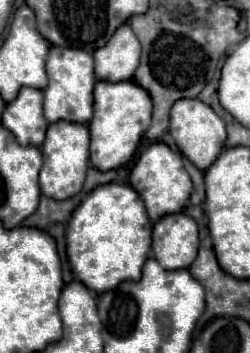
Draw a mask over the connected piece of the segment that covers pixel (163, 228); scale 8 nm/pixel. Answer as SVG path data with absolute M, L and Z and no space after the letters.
M179 212L161 218L153 226L153 256L165 270L189 268L197 256L199 232L197 222Z

